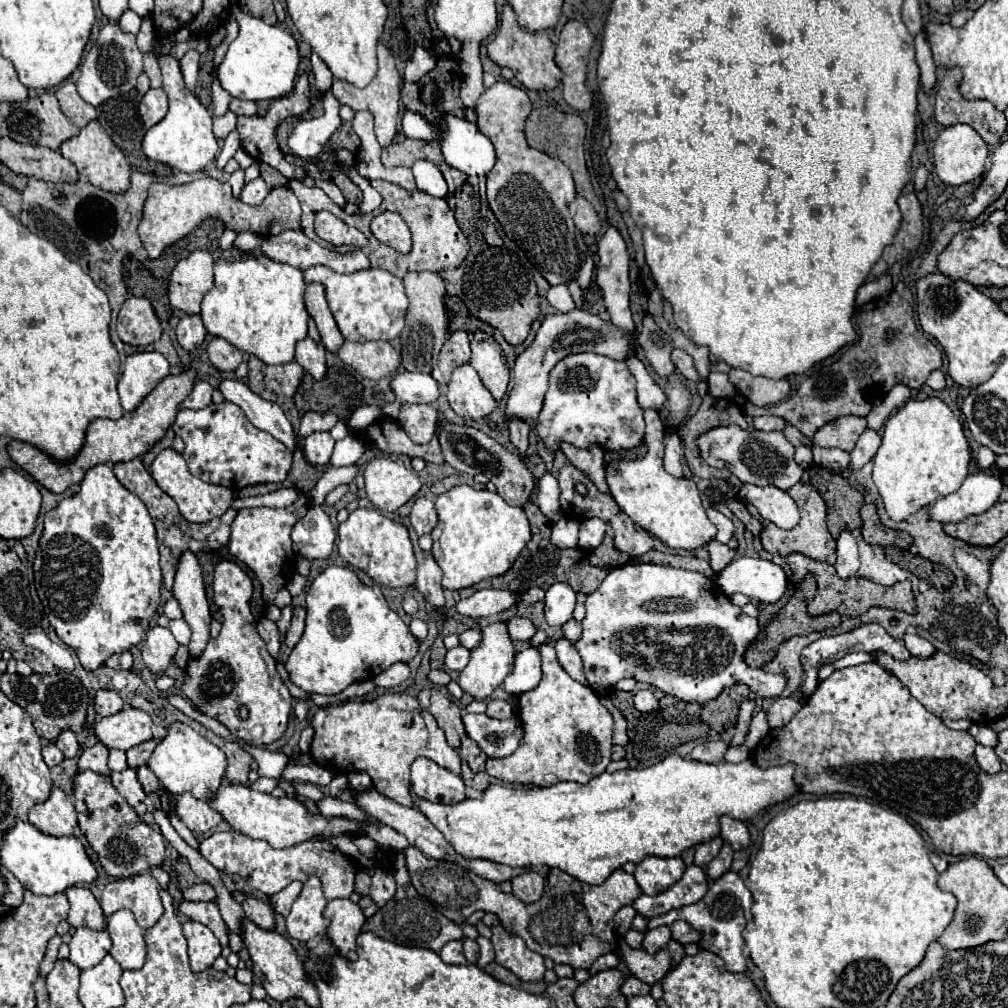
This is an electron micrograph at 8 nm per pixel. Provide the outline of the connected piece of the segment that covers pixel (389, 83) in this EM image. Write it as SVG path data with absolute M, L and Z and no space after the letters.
M378 44L378 74L366 88L356 88L348 82L334 80L332 94L336 96L336 100L340 104L350 106L354 112L368 110L374 116L374 130L376 130L376 138L378 138L382 148L386 148L392 142L392 138L396 134L396 124L398 124L398 118L400 118L398 116L398 108L400 108L400 74L396 70L392 54L388 52L388 48L384 44Z

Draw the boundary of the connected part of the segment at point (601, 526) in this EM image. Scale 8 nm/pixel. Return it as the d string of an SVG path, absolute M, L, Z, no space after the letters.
M598 518L584 520L580 524L580 540L578 540L578 546L582 550L594 550L604 540L604 530L606 530L606 524L602 520L598 520Z

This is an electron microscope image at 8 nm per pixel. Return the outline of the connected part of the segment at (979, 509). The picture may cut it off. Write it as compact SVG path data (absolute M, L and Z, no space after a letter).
M984 472L970 474L956 492L940 498L932 506L930 518L946 524L960 522L970 514L982 514L998 500L1000 490L1002 482L996 476Z

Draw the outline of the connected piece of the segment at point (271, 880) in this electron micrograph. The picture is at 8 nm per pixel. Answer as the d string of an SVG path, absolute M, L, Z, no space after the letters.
M228 830L228 832L210 834L200 844L200 854L216 870L222 870L226 874L238 874L254 890L260 890L262 894L268 894L268 896L280 892L294 880L306 882L312 874L320 878L326 900L348 898L354 890L356 864L352 860L348 860L338 848L330 846L328 842L320 842L320 840L308 840L308 842L300 842L300 844L276 850L276 848L268 846L268 842L264 842L264 840L252 840L240 832Z

